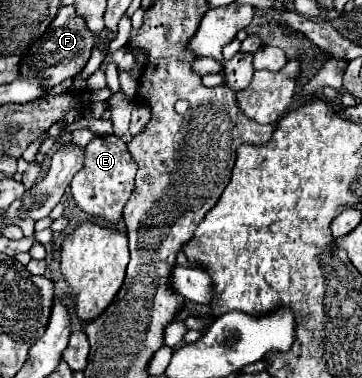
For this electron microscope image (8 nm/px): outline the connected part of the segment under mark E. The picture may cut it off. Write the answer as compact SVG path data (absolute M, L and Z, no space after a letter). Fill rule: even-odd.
M115 134L93 136L93 140L85 148L83 168L71 180L71 194L81 210L93 216L103 216L105 220L117 222L121 218L123 206L127 204L133 188L135 188L137 164L131 158L127 144Z

